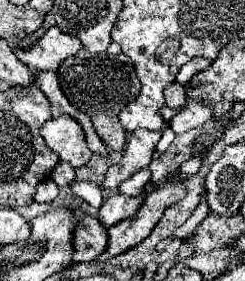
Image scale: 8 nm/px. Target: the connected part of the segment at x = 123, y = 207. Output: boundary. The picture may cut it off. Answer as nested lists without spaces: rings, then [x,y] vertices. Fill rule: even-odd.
[[[116,193],[116,195],[110,195],[104,199],[100,211],[98,211],[98,219],[104,227],[112,227],[128,217],[132,217],[138,207],[142,205],[144,197],[138,195],[138,197],[126,197],[122,193]]]

